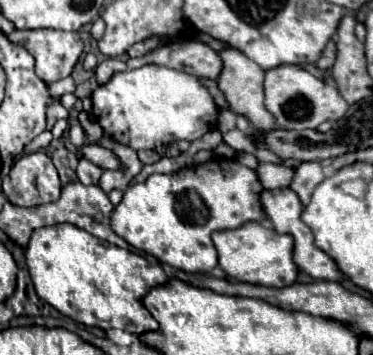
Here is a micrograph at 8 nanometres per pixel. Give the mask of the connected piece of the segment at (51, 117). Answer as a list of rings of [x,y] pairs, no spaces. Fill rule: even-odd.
[[[52,102],[48,104],[48,110],[46,110],[46,122],[48,122],[48,130],[52,130],[54,122],[58,118],[68,118],[68,110],[64,110],[58,102]]]

